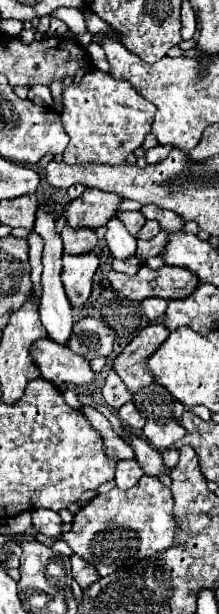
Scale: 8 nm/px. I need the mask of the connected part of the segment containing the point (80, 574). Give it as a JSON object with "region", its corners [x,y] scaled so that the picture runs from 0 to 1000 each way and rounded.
{"region":[[[329,902],[320,906],[320,915],[329,915],[329,938],[338,938],[338,945],[374,954],[374,958],[393,958],[393,954],[411,954],[420,948],[438,948],[447,941],[457,941],[457,935],[429,928],[429,922],[411,922],[393,912],[374,912],[356,902]]]}

